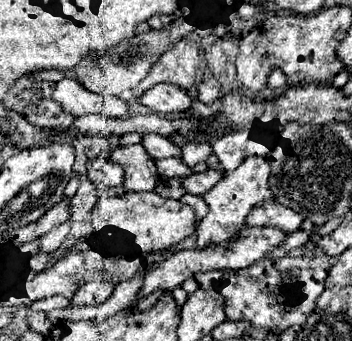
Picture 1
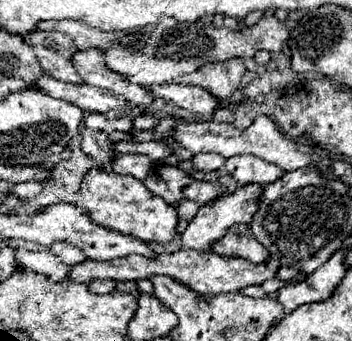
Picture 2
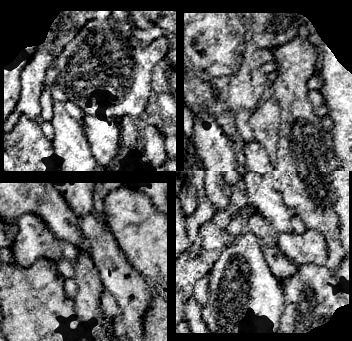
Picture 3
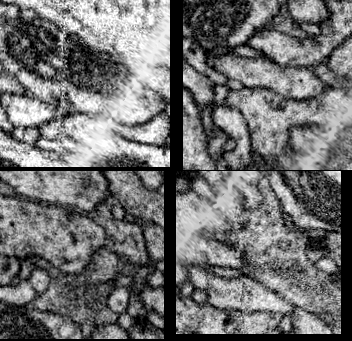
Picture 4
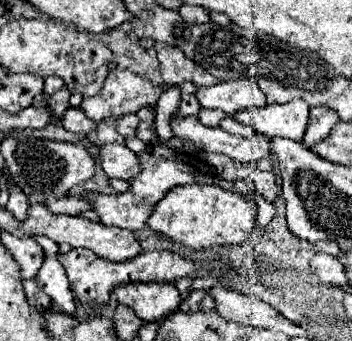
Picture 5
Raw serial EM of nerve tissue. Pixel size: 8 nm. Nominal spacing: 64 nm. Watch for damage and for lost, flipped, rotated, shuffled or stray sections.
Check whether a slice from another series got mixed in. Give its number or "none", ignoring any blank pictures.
none

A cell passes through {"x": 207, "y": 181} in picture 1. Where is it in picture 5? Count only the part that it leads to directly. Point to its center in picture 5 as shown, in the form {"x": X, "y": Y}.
{"x": 119, "y": 163}

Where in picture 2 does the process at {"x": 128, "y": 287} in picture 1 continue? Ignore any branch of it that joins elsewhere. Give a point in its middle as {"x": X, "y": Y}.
{"x": 43, "y": 263}

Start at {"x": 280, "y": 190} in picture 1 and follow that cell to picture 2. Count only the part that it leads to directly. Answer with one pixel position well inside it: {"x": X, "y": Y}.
{"x": 304, "y": 215}

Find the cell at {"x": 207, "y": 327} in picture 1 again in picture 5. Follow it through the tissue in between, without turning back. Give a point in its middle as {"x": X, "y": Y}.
{"x": 152, "y": 302}

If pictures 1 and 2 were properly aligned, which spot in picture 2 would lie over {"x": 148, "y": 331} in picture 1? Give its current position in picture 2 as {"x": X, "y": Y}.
{"x": 94, "y": 308}

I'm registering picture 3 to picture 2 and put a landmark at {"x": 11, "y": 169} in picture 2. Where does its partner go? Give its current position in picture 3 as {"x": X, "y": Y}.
{"x": 208, "y": 325}

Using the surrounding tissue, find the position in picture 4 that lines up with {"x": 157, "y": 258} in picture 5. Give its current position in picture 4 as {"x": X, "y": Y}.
{"x": 333, "y": 96}

